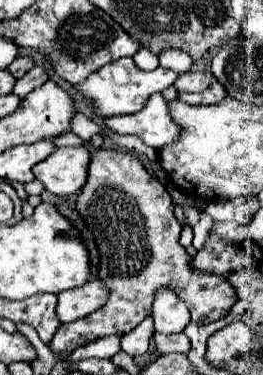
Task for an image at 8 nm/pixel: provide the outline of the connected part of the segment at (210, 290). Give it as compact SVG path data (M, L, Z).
M88 141L84 147L90 151L88 179L76 199L76 211L92 231L100 251L98 277L108 287L108 301L102 309L58 327L50 341L50 351L66 359L76 347L92 343L106 335L126 335L152 311L154 295L160 287L170 287L190 309L194 323L214 323L234 305L232 285L206 271L192 269L192 257L180 245L182 225L174 217L174 207L164 185L152 177L134 153L116 149L94 149Z

